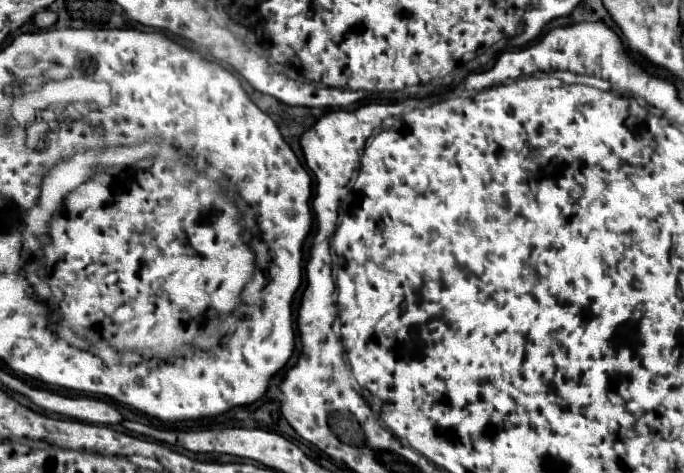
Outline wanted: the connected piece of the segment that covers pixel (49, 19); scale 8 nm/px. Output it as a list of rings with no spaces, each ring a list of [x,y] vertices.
[[[43,10],[43,12],[37,12],[33,16],[33,24],[41,30],[51,28],[55,24],[55,20],[57,20],[57,16],[51,10]]]

